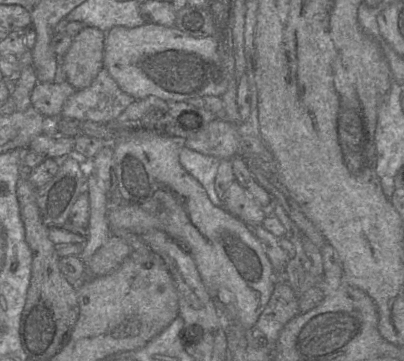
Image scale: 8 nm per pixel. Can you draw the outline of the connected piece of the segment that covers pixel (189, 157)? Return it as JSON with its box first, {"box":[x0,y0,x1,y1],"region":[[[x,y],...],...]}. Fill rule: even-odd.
{"box":[179,146,223,207],"region":[[[184,146],[180,151],[179,161],[183,168],[204,187],[211,202],[216,206],[223,207],[223,202],[215,189],[215,178],[220,159]]]}

